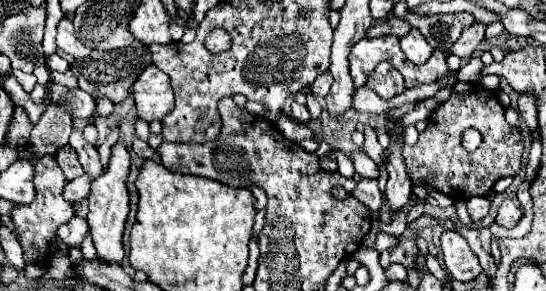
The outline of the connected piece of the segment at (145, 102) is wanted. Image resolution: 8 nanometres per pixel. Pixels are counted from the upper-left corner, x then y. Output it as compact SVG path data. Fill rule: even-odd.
M150 65L138 81L132 85L132 95L136 103L138 119L154 121L162 119L168 111L174 109L174 93L170 89L170 77L162 73L158 67Z

